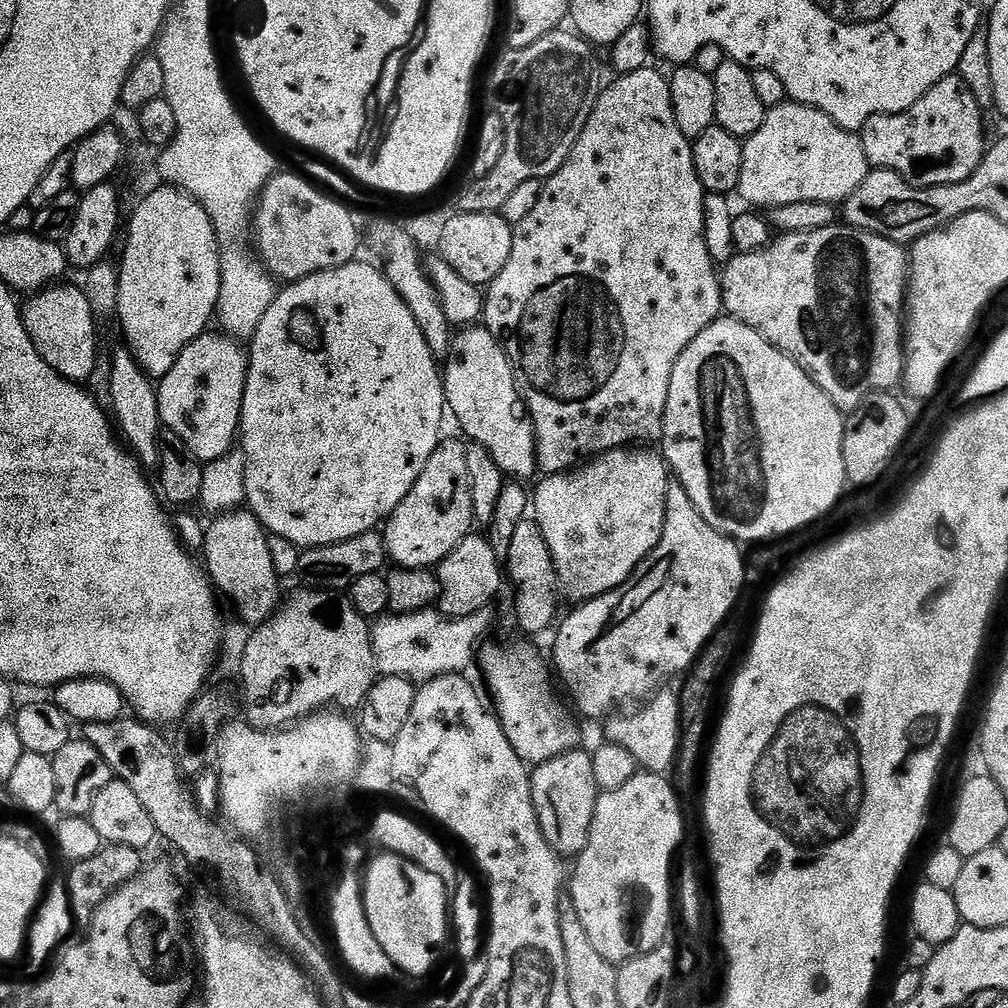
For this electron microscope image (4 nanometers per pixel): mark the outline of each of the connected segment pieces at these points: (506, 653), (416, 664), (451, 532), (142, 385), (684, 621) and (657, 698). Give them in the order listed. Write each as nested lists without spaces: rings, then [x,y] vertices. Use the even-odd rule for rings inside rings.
[[[487,644],[483,645],[479,653],[478,664],[484,667],[488,688],[496,699],[494,711],[500,717],[506,738],[510,738],[514,750],[524,759],[525,764],[535,766],[577,747],[581,743],[577,717],[570,711],[567,703],[564,705],[556,697],[556,692],[552,689],[553,677],[546,660],[544,665],[543,658],[524,644],[516,644],[513,648]]]
[[[489,606],[474,610],[474,614],[455,618],[444,616],[439,610],[402,612],[379,617],[371,625],[377,673],[381,677],[400,676],[416,686],[439,676],[467,673],[467,668],[477,659],[478,645],[492,628],[492,622],[496,618],[494,609],[495,607]]]
[[[441,439],[410,494],[402,498],[383,525],[384,545],[395,567],[435,569],[473,531],[472,487],[466,466],[468,444],[460,440]]]
[[[113,351],[111,353],[113,373],[110,385],[113,398],[110,408],[114,413],[115,423],[118,425],[122,436],[122,431],[124,431],[125,437],[123,436],[123,439],[134,449],[136,459],[140,461],[145,469],[155,469],[160,462],[160,442],[162,439],[158,388],[150,379],[148,373],[140,367],[139,362],[131,351],[123,351]],[[114,411],[116,411],[116,416]]]
[[[679,482],[669,483],[668,493],[666,494],[666,518],[664,519],[664,529],[658,546],[648,555],[647,560],[636,569],[635,574],[625,584],[620,588],[610,590],[606,594],[596,596],[593,600],[585,600],[579,606],[573,607],[576,609],[565,620],[563,617],[555,629],[555,632],[557,631],[556,645],[552,648],[553,661],[551,660],[551,663],[554,665],[554,672],[558,680],[558,675],[560,675],[561,682],[572,691],[573,701],[571,700],[571,703],[574,708],[574,703],[576,703],[577,709],[575,708],[575,711],[581,717],[584,715],[589,716],[592,720],[601,719],[600,721],[603,721],[605,718],[611,717],[619,709],[616,708],[619,704],[628,704],[631,700],[647,701],[653,693],[667,685],[664,683],[671,676],[678,675],[677,677],[679,677],[691,669],[692,665],[696,663],[696,657],[708,647],[709,640],[720,631],[725,621],[731,617],[728,615],[731,614],[732,607],[735,606],[736,599],[740,596],[740,587],[746,584],[746,556],[740,553],[740,548],[741,545],[737,541],[730,536],[722,535],[718,530],[714,530],[714,526],[710,526],[710,522],[706,522],[706,518],[702,518],[702,514],[698,514],[694,502],[690,502],[690,494],[686,494],[686,490]]]
[[[669,690],[657,691],[655,695],[641,707],[645,707],[641,712],[632,712],[629,716],[620,716],[621,714],[613,715],[611,719],[603,725],[603,727],[605,726],[603,739],[614,746],[622,746],[622,750],[630,750],[630,754],[634,754],[637,765],[645,772],[654,772],[657,774],[667,773],[669,771],[667,768],[670,767],[671,764],[673,767],[678,760],[680,750],[680,702],[675,691],[668,691]]]

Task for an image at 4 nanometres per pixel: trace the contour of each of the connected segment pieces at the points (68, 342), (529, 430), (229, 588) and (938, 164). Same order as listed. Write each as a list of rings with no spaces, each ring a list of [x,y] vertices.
[[[60,282],[55,286],[45,288],[42,292],[35,293],[29,299],[32,301],[28,305],[26,303],[23,305],[22,315],[26,330],[38,350],[41,361],[51,371],[58,373],[59,376],[65,376],[67,380],[87,382],[91,378],[91,374],[94,373],[98,357],[98,349],[96,350],[96,323],[98,323],[98,317],[92,312],[91,304],[83,290],[78,288],[75,283],[68,283]]]
[[[468,326],[455,333],[452,349],[448,359],[442,368],[444,381],[444,398],[449,413],[456,415],[463,435],[469,441],[482,446],[498,462],[505,477],[516,482],[527,482],[532,475],[537,475],[536,462],[536,427],[532,425],[532,417],[528,415],[528,409],[520,395],[516,383],[516,369],[512,361],[504,353],[504,345],[496,339],[490,330],[483,326]]]
[[[250,510],[226,512],[215,517],[204,534],[202,560],[219,595],[232,603],[232,608],[251,626],[264,624],[281,603],[282,577],[274,570],[268,545],[269,533]]]
[[[958,74],[942,78],[910,110],[892,116],[872,116],[859,133],[873,169],[889,168],[920,188],[957,184],[982,162],[985,111]]]

